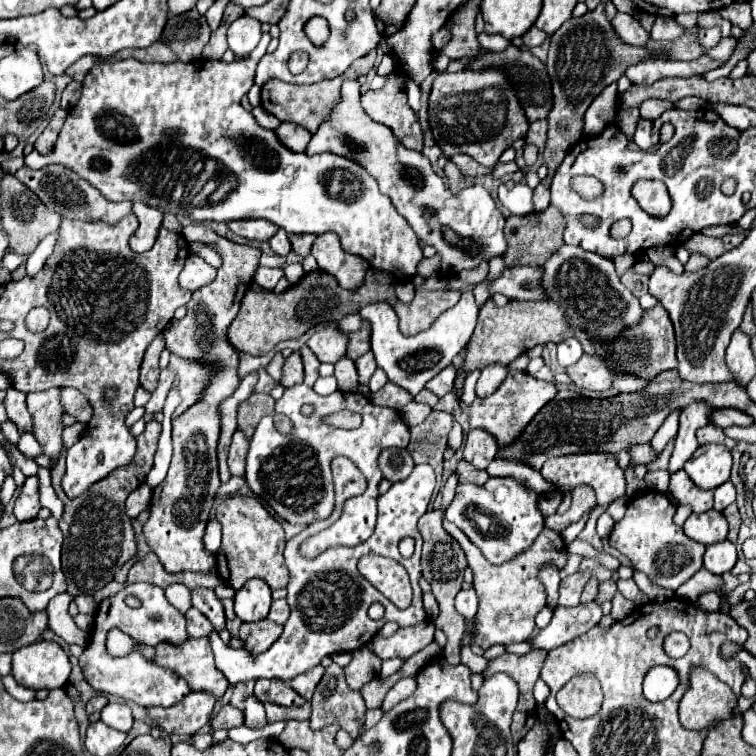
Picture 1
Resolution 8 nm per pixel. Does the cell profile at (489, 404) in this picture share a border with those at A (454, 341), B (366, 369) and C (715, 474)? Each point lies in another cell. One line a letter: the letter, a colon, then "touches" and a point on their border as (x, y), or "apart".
A: apart
B: apart
C: apart

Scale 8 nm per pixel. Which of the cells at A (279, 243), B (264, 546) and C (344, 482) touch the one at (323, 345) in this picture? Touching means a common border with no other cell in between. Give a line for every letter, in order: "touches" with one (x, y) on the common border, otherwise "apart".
A: apart
B: apart
C: apart

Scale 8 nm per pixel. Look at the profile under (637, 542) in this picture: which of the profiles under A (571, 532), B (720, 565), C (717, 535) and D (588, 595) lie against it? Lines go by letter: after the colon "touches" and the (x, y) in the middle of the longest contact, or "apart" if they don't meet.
A: apart
B: touches (702, 556)
C: touches (692, 539)
D: apart

